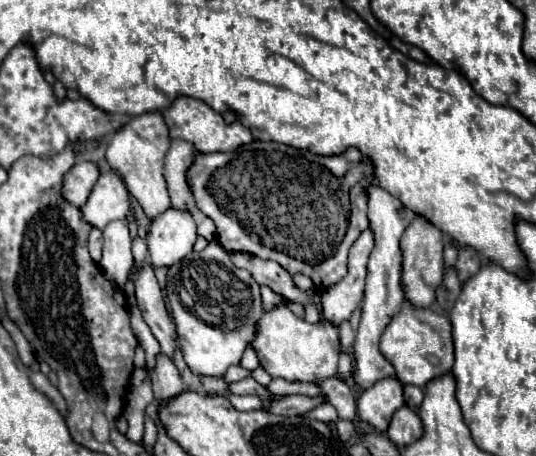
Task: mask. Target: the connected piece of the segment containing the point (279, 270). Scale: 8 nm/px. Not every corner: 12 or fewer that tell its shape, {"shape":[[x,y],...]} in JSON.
{"shape":[[231,253],[235,267],[247,269],[259,285],[293,303],[319,303],[319,295],[299,291],[275,261]]}

